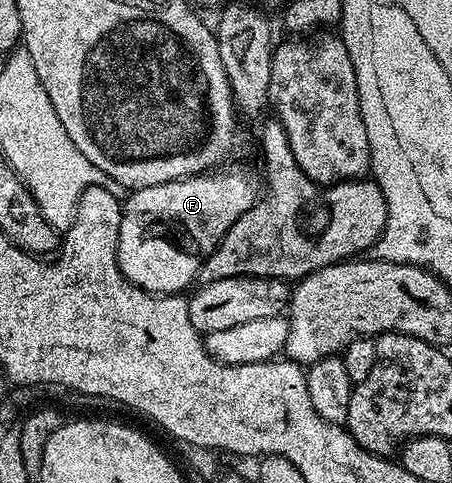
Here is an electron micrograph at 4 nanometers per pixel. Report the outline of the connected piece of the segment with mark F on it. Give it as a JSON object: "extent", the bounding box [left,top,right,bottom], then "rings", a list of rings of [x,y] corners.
{"extent":[117,169,257,294],"rings":[[[227,169],[200,173],[198,177],[186,177],[184,181],[157,183],[157,187],[145,187],[134,190],[128,201],[122,202],[121,235],[117,243],[117,263],[137,287],[150,293],[182,294],[183,288],[198,278],[205,259],[221,243],[225,231],[254,207],[257,200],[257,189],[251,177],[243,169]]]}

